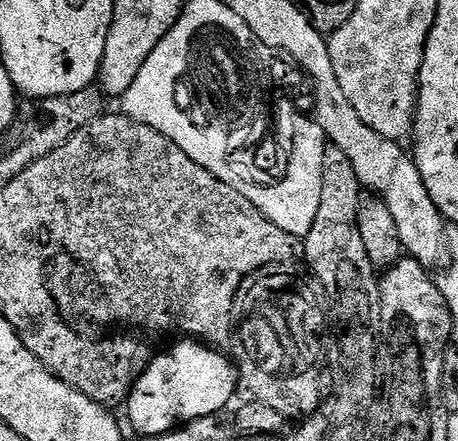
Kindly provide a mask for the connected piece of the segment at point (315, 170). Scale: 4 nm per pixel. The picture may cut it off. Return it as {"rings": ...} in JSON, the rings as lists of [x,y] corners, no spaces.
{"rings":[[[315,122],[310,128],[295,128],[297,135],[297,152],[293,152],[292,165],[287,169],[289,188],[276,186],[273,189],[249,188],[249,184],[237,184],[235,190],[243,194],[260,212],[279,230],[287,230],[287,234],[304,238],[315,226],[315,214],[319,214],[319,194],[323,194],[323,158],[327,141],[323,130]]]}

